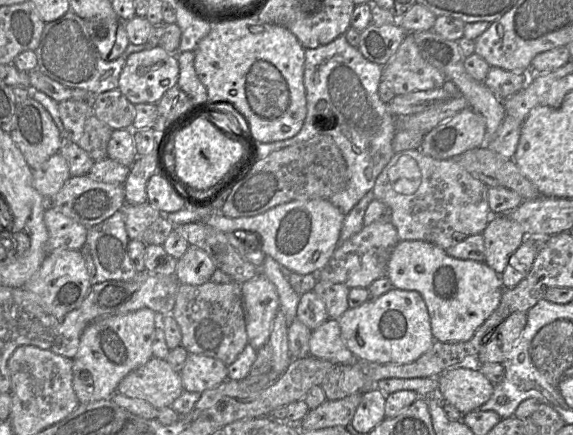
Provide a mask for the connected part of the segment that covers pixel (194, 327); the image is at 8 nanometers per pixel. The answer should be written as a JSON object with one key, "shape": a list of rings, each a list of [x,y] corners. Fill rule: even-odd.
{"shape":[[[237,282],[179,284],[172,315],[181,330],[182,346],[189,353],[217,358],[229,366],[248,344],[241,284]]]}

